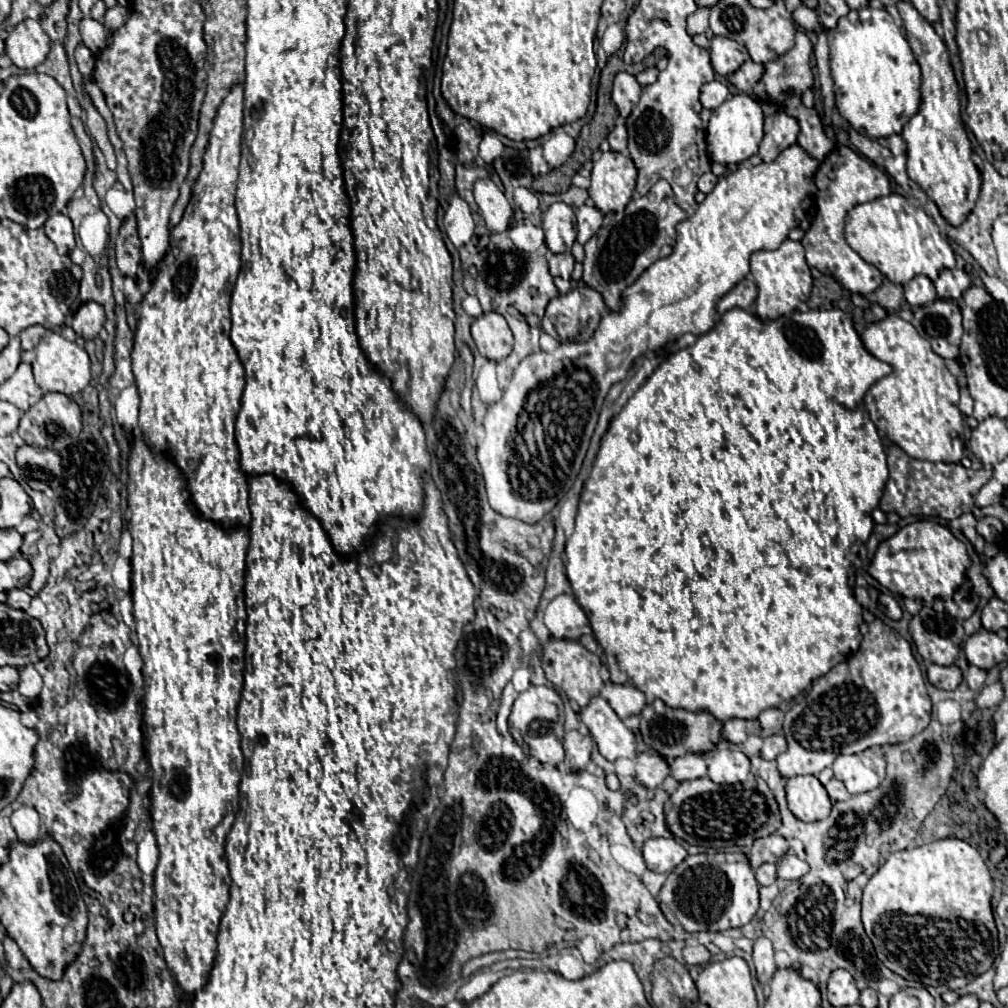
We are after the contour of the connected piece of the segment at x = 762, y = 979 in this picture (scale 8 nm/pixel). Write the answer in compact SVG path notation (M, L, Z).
M759 937L753 945L753 963L755 963L755 971L757 971L757 979L759 983L765 987L771 977L775 975L777 967L775 967L775 959L773 959L773 945L769 939Z

